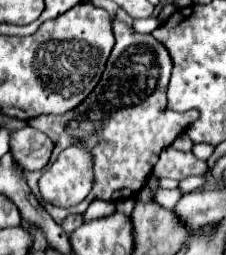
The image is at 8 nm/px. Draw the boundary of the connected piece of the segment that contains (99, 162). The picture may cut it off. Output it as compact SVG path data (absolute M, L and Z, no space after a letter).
M114 22L114 36L116 44L106 62L102 80L82 104L60 116L42 114L28 120L30 126L44 132L48 138L60 138L60 148L54 150L54 156L68 146L80 144L90 150L94 158L92 192L78 206L62 210L48 202L42 204L58 224L68 214L86 212L94 200L118 202L122 198L132 198L138 190L144 188L160 152L200 116L196 110L180 114L166 108L166 86L172 60L168 50L152 34L138 34L122 22Z

